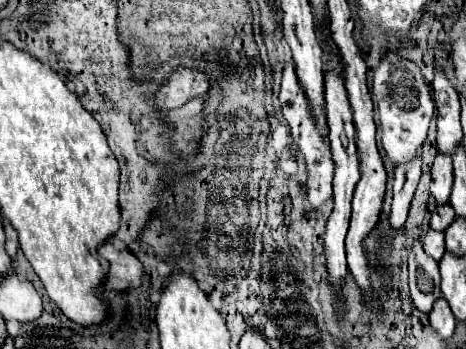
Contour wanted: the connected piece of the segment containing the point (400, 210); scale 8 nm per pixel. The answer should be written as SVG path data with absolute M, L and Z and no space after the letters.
M420 157L412 159L410 163L396 165L396 171L394 171L394 197L392 197L392 209L390 209L390 229L394 233L398 233L406 223L408 207L410 207L410 201L414 197L416 185L420 181L420 173L422 173L420 167L422 167Z

